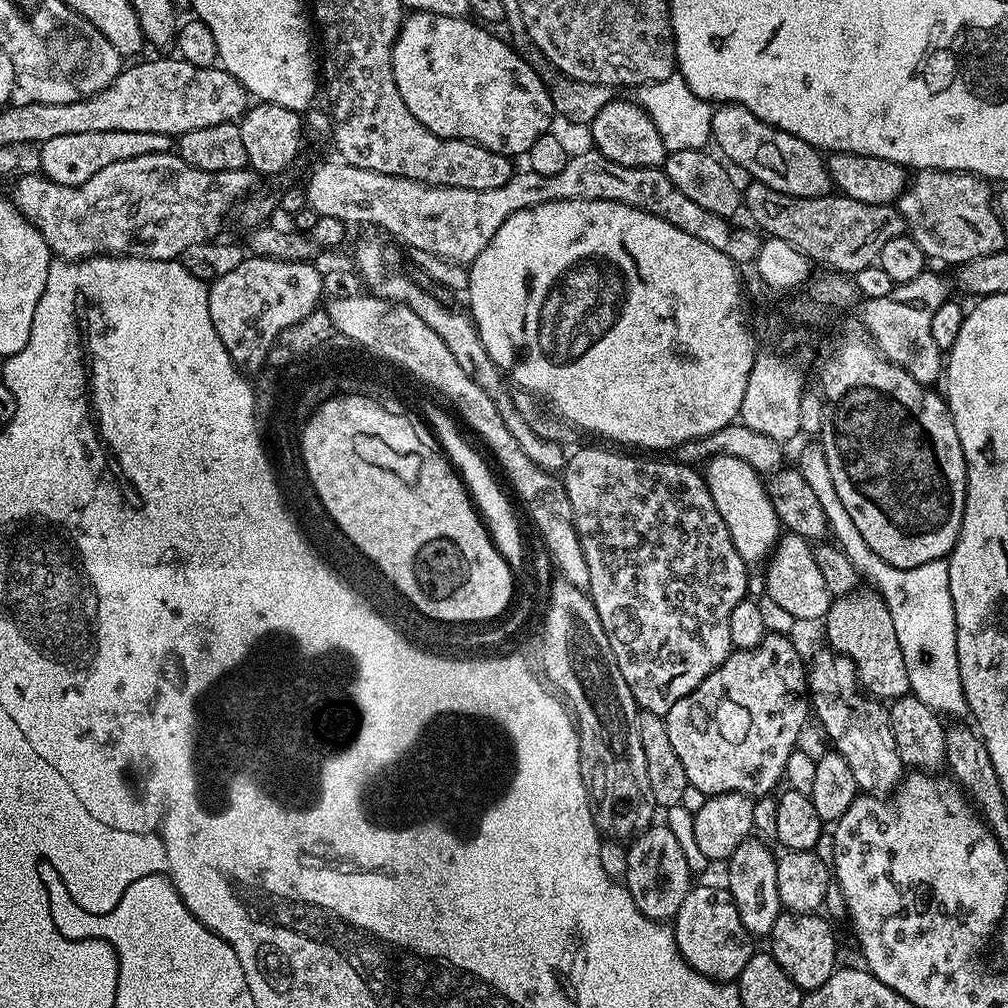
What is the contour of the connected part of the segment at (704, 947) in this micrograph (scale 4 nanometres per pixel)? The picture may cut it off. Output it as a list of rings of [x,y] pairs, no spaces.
[[[699,884],[689,888],[674,918],[676,949],[698,974],[721,982],[739,981],[746,962],[750,962],[752,957],[754,938],[746,926],[742,926],[738,906],[734,906],[734,898],[728,893],[727,887]]]

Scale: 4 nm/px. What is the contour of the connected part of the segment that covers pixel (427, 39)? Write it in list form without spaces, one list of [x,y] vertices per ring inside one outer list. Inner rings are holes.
[[[409,11],[405,15],[404,25],[400,27],[398,38],[392,43],[394,82],[398,86],[398,94],[402,94],[402,102],[406,102],[406,110],[410,110],[410,114],[414,114],[414,118],[418,118],[418,122],[422,122],[422,126],[426,126],[426,130],[430,130],[436,136],[442,137],[443,140],[470,140],[474,144],[481,144],[486,150],[509,158],[523,157],[530,150],[530,146],[534,146],[534,142],[538,142],[538,138],[551,129],[548,127],[552,124],[552,118],[554,119],[554,111],[550,88],[545,84],[544,77],[531,67],[525,57],[522,58],[515,52],[517,49],[507,39],[499,40],[492,32],[495,31],[462,16],[443,16],[433,12]]]

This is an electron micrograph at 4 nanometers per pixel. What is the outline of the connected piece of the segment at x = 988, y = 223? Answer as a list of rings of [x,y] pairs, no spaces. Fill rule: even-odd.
[[[920,170],[909,179],[898,207],[907,235],[922,246],[929,261],[941,260],[955,266],[989,256],[1005,247],[1006,234],[994,207],[994,192],[971,172]]]

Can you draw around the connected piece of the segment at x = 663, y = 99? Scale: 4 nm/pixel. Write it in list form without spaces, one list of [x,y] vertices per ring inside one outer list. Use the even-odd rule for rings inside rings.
[[[679,72],[652,84],[639,84],[635,87],[635,103],[648,114],[658,129],[659,137],[668,152],[674,150],[705,149],[711,141],[713,105],[698,98]]]

